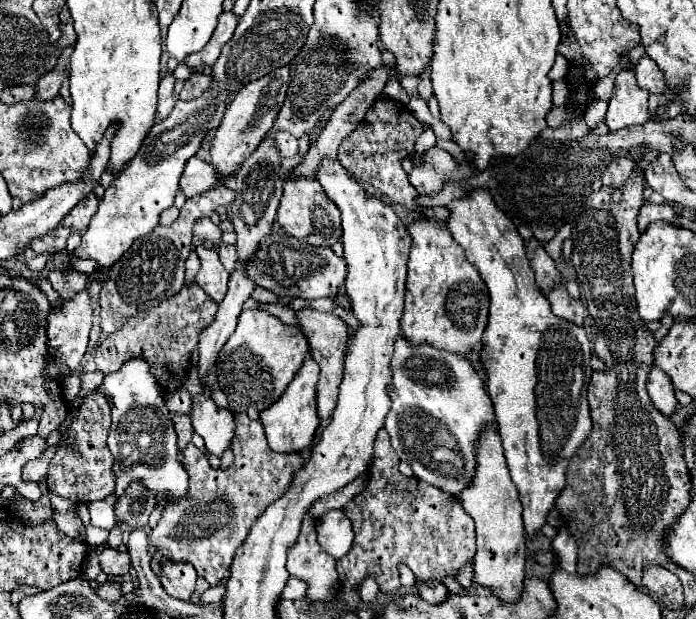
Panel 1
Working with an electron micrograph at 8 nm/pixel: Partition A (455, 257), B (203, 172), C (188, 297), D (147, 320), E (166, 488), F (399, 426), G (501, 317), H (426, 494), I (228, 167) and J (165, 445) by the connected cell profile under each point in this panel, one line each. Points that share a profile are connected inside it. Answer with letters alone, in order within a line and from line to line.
A
B
C D
E J
F
G
H
I

